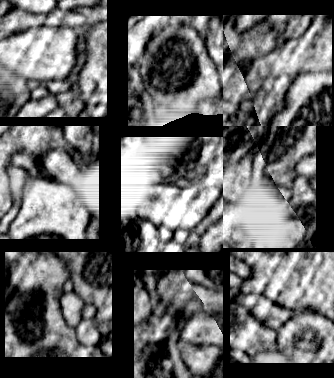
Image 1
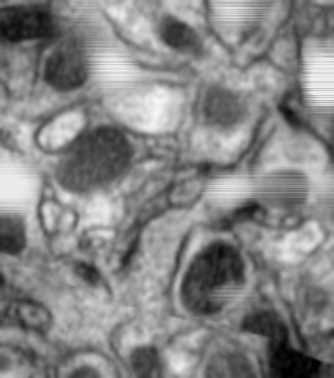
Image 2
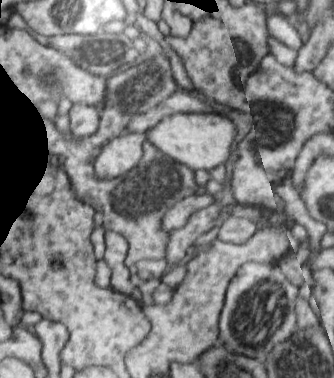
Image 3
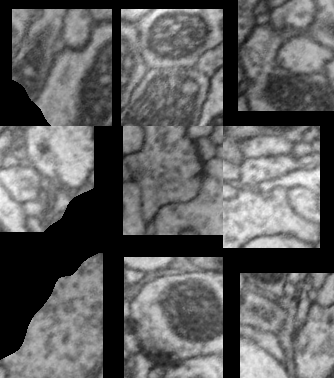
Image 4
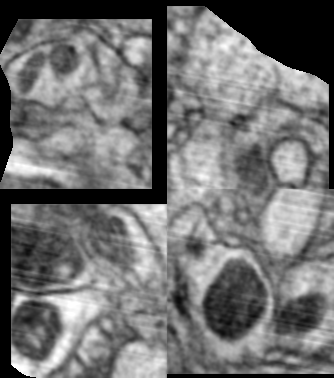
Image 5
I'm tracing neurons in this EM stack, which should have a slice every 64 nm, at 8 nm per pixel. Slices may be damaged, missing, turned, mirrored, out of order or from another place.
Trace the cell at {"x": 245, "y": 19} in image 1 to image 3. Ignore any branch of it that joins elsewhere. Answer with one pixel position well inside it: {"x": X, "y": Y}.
{"x": 179, "y": 214}

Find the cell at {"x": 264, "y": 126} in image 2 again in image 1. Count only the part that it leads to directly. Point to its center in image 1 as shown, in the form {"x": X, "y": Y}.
{"x": 31, "y": 164}

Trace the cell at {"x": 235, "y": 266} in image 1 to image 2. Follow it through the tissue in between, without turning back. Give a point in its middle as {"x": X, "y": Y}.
{"x": 33, "y": 316}

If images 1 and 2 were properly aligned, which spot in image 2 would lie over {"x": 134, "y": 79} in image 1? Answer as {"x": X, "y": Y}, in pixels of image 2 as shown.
{"x": 257, "y": 375}

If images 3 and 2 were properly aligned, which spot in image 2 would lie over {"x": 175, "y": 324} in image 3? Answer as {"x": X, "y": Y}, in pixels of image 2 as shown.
{"x": 129, "y": 291}

